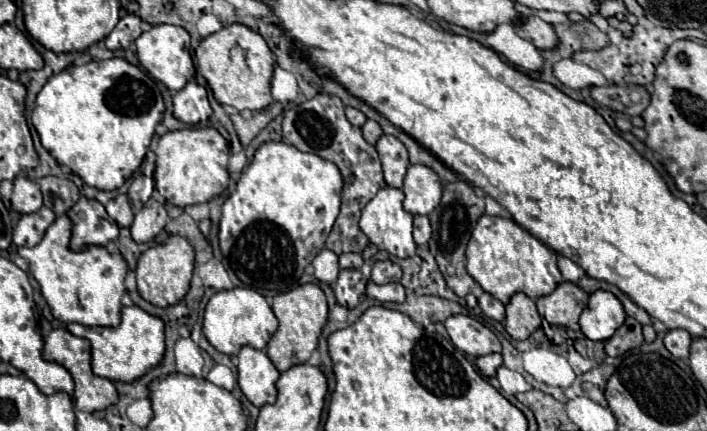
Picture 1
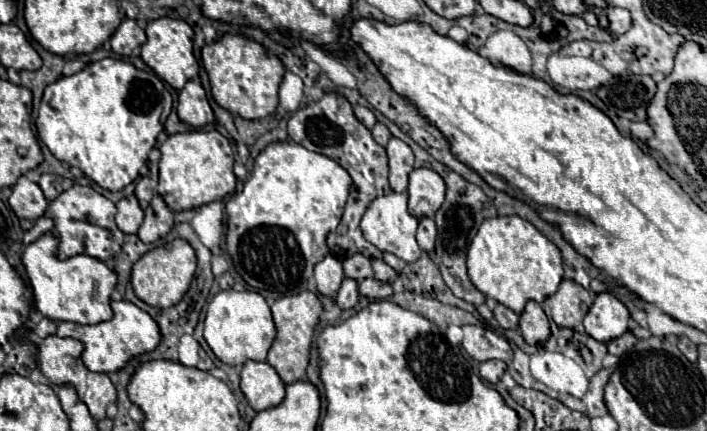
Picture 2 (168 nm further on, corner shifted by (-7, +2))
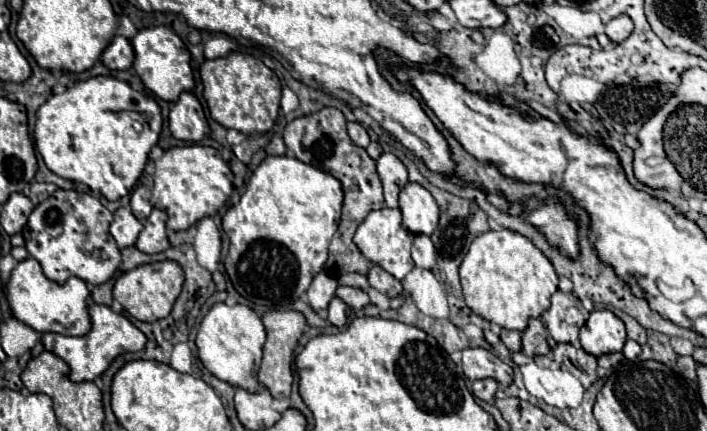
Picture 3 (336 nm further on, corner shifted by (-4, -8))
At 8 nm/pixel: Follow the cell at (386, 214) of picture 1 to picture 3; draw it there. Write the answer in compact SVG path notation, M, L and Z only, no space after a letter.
M384 207L380 211L372 211L354 235L354 243L358 245L360 253L366 259L370 259L372 263L386 269L396 279L404 279L414 269L414 263L412 263L412 257L410 257L410 247L412 247L414 235L402 227L400 219L402 219L402 215L400 215L398 209Z

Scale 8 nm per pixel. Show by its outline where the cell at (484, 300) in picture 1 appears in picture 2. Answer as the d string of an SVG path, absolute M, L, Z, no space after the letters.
M501 303L495 305L493 315L495 315L495 319L499 321L499 325L501 325L503 329L517 329L517 325L519 325L519 315L513 313L509 307L505 307L505 305L501 305Z

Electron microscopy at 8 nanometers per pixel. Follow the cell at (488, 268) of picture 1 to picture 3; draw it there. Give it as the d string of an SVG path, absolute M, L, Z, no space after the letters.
M510 229L486 231L472 241L460 265L460 281L464 301L474 315L516 331L524 331L530 317L540 317L550 307L550 295L558 289L558 275L552 263L530 239Z

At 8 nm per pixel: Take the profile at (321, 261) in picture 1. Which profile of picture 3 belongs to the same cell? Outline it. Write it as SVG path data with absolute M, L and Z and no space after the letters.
M324 271L316 273L314 279L312 279L312 283L310 283L310 287L308 287L308 291L306 291L308 301L310 301L310 307L314 311L326 309L328 303L330 303L330 299L334 297L336 287L338 287L336 279L332 279L330 275L326 275Z

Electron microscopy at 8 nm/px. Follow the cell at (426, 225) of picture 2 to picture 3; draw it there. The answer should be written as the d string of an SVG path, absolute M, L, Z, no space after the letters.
M416 235L412 245L412 259L416 267L422 267L422 269L432 269L436 265L436 248L432 245L430 237Z

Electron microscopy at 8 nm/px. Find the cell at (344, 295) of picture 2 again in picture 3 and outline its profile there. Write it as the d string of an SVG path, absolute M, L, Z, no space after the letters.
M332 299L330 301L330 305L328 305L328 321L332 323L332 325L336 325L336 327L346 327L346 323L348 323L348 319L350 319L350 315L352 315L352 309L342 301L342 299Z

